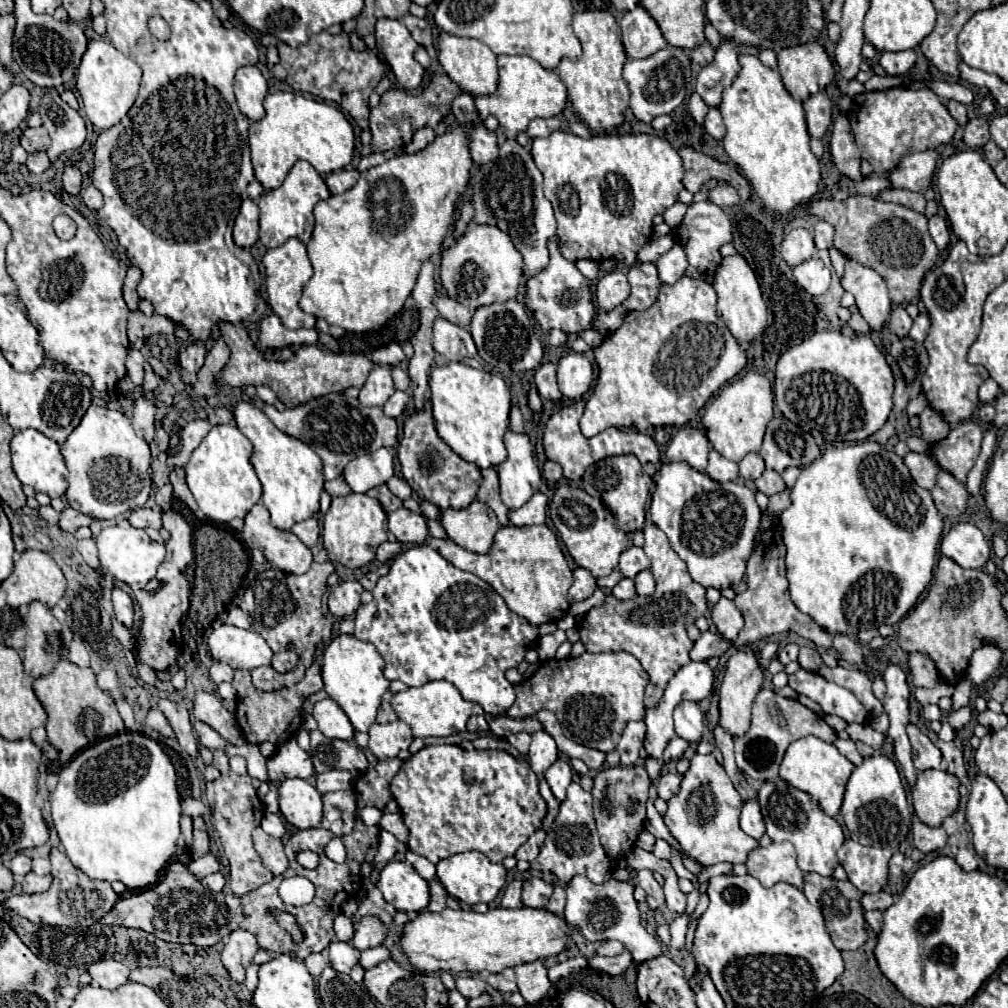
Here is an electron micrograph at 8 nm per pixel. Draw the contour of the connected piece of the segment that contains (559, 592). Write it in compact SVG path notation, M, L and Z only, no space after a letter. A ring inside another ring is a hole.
M547 525L501 527L495 535L493 547L485 555L471 553L453 543L451 539L431 537L429 545L455 567L469 571L489 583L505 599L511 611L515 611L519 617L527 619L535 627L549 621L559 621L569 609L567 591L573 583L573 575L555 533ZM539 545L543 545L543 549Z

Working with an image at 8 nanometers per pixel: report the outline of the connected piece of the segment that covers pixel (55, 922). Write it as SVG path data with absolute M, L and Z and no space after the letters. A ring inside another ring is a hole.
M51 849L51 865L53 865L53 869L51 869L53 885L45 893L11 895L5 899L3 905L7 909L11 909L13 913L17 913L19 917L29 919L31 923L41 923L41 925L51 925L51 927L69 927L69 929L87 929L93 923L97 923L105 913L111 911L111 907L117 901L117 893L111 889L111 885L107 881L89 879L59 849ZM87 893L91 893L95 897L89 901ZM91 905L99 905L99 911L89 911Z

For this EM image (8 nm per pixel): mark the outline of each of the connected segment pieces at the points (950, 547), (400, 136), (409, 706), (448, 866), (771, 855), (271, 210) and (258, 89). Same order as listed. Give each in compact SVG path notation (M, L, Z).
M957 523L943 537L941 553L965 569L979 569L987 563L991 547L977 525Z
M435 75L431 79L429 87L429 101L423 95L413 95L409 91L403 91L399 87L389 89L381 95L381 103L371 109L369 117L369 129L371 129L371 151L387 151L395 147L405 147L411 143L411 137L421 127L435 127L445 113L451 109L451 101L461 95L461 87L457 87L447 75Z
M431 681L421 687L409 687L403 693L397 693L391 697L393 711L401 721L405 721L413 737L441 737L441 735L455 735L459 731L465 731L465 723L471 715L481 715L483 709L477 703L465 701L459 691L447 683L447 681Z
M477 851L457 853L437 863L437 879L443 883L449 895L453 895L455 899L467 905L491 903L501 891L501 887L505 885L505 877L507 877L507 871L501 863L491 863L483 853L477 853Z
M771 843L767 847L755 847L747 857L747 873L759 879L765 887L779 881L803 889L803 871L797 867L797 855L791 843Z
M297 161L291 167L289 175L285 177L283 185L263 193L261 199L259 199L259 209L261 209L259 239L261 239L261 243L265 247L279 247L291 237L297 237L303 243L307 243L309 237L311 237L313 225L315 225L313 207L315 207L317 201L327 199L327 197L331 197L331 191L325 185L323 177L315 171L315 167L311 163L307 163L307 161Z
M255 65L241 67L235 75L235 97L239 109L251 119L257 121L265 115L263 99L267 95L267 79Z

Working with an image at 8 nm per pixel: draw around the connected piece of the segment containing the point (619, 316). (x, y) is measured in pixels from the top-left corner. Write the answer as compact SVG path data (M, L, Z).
M619 305L619 307L615 307L613 311L599 311L599 315L595 317L595 321L593 321L593 327L601 333L601 335L609 335L611 331L615 331L617 327L619 327L619 323L623 321L623 317L625 317L625 313L627 311L623 311L623 305Z

